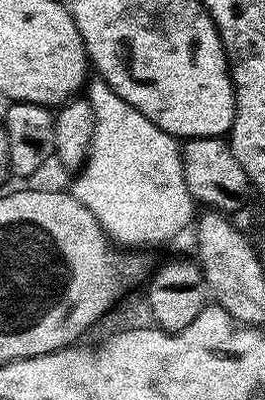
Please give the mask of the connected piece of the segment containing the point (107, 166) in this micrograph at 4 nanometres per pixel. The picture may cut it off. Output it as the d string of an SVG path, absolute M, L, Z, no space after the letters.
M101 79L87 84L84 89L85 100L90 102L94 112L94 138L90 144L90 154L82 166L72 186L76 200L84 203L100 223L111 242L118 247L146 247L142 245L162 245L170 241L186 224L189 226L196 217L196 202L191 197L184 171L182 170L182 150L171 133L160 131L136 107L124 103L120 95L108 87Z

